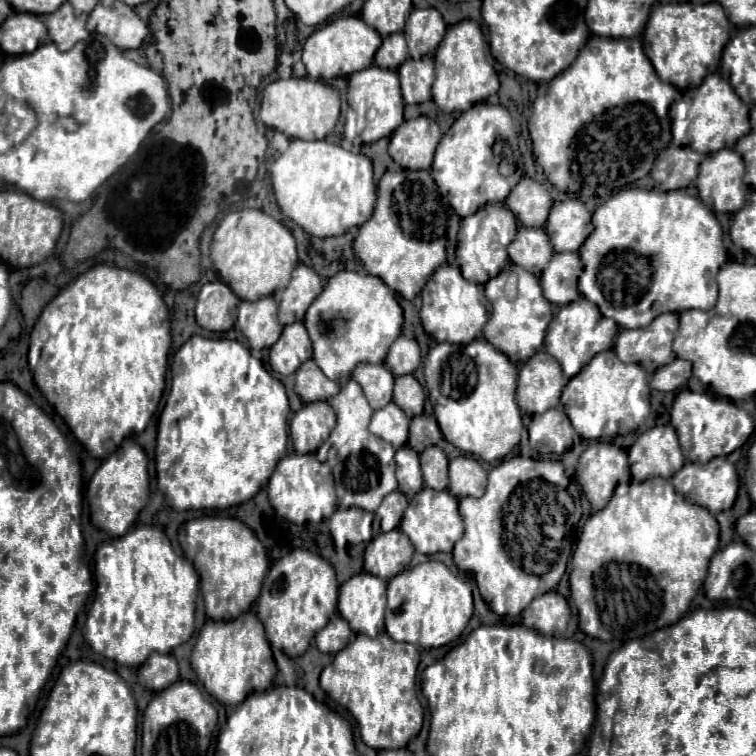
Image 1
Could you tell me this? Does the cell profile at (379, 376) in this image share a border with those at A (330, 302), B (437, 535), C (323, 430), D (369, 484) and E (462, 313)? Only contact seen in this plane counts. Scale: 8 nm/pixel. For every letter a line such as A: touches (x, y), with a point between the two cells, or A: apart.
A: touches (365, 362)
B: apart
C: apart
D: touches (362, 392)
E: apart

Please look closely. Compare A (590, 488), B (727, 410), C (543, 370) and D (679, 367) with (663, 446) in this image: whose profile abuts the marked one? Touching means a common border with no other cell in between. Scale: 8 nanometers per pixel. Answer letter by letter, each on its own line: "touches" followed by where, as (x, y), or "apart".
A: touches (628, 462)
B: touches (678, 440)
C: apart
D: apart

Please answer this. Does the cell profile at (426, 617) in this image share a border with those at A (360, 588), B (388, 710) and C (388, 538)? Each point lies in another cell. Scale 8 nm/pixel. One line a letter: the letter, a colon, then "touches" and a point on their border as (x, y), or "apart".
A: touches (385, 605)
B: touches (402, 641)
C: touches (398, 572)

